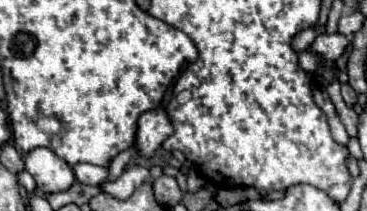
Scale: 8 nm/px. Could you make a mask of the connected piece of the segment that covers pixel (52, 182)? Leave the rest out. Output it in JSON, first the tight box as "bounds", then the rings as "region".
{"bounds":[24,149,76,195],"region":[[[32,149],[24,155],[24,163],[26,171],[34,177],[36,187],[46,195],[64,191],[76,181],[72,167],[50,149]]]}

